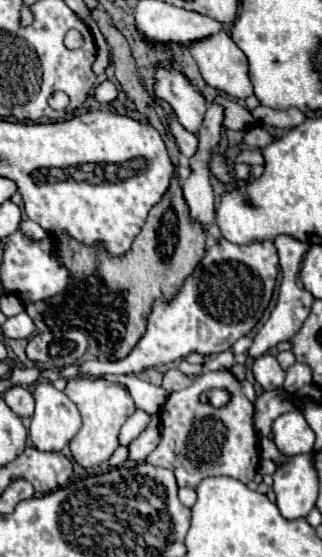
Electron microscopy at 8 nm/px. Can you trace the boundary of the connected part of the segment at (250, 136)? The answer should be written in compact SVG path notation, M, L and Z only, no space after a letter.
M254 126L254 128L250 128L248 132L246 132L246 136L244 136L244 142L248 144L248 146L260 146L260 148L264 148L264 144L268 144L268 142L272 142L274 138L262 128L262 126Z

